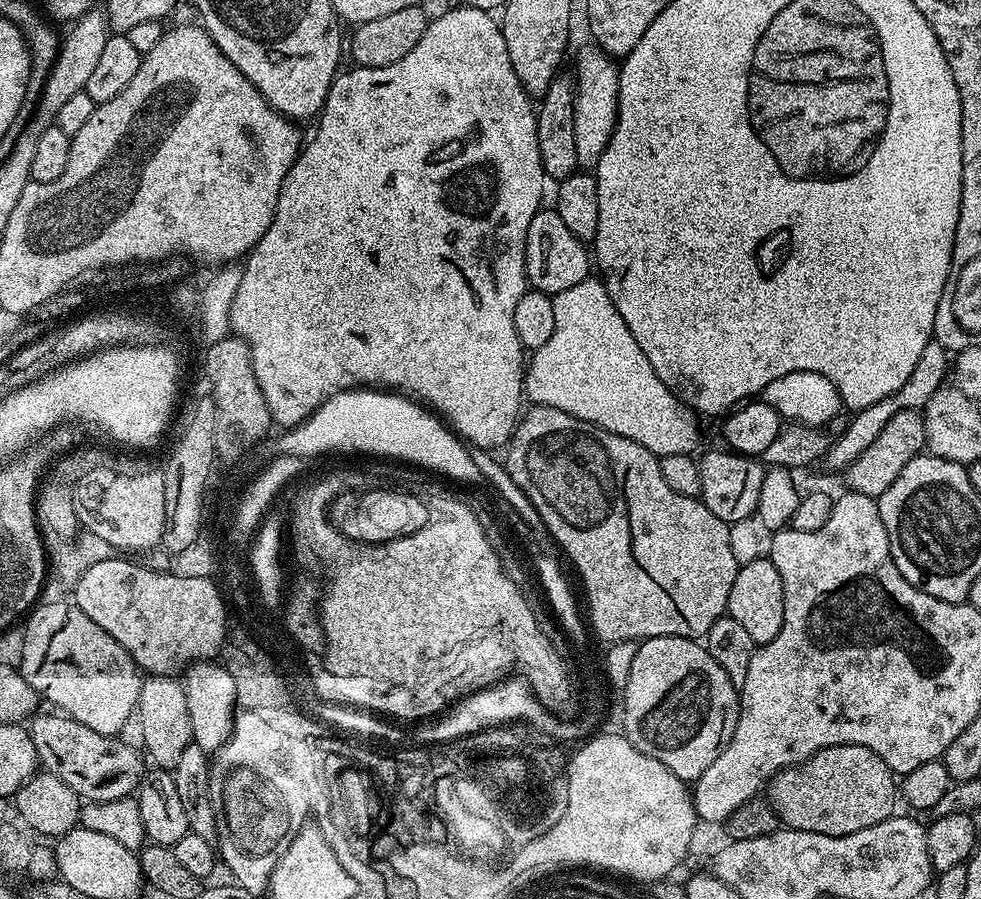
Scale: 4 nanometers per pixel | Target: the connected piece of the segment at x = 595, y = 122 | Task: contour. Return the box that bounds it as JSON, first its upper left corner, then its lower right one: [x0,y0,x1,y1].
[573,50,620,170]

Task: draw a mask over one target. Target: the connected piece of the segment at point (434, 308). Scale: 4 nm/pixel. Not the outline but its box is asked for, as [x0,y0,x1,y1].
[228,6,544,450]

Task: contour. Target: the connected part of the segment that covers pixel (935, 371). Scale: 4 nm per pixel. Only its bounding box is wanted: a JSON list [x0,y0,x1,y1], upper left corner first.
[826,342,950,470]

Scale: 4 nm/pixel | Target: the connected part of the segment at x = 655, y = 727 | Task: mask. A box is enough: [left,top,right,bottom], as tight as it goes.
[622,636,740,782]

